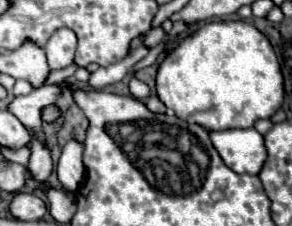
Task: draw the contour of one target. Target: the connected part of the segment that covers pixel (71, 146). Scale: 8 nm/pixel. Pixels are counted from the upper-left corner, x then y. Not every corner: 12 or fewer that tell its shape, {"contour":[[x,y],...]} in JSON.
{"contour":[[69,141],[59,157],[63,189],[77,191],[85,167],[81,143]]}

